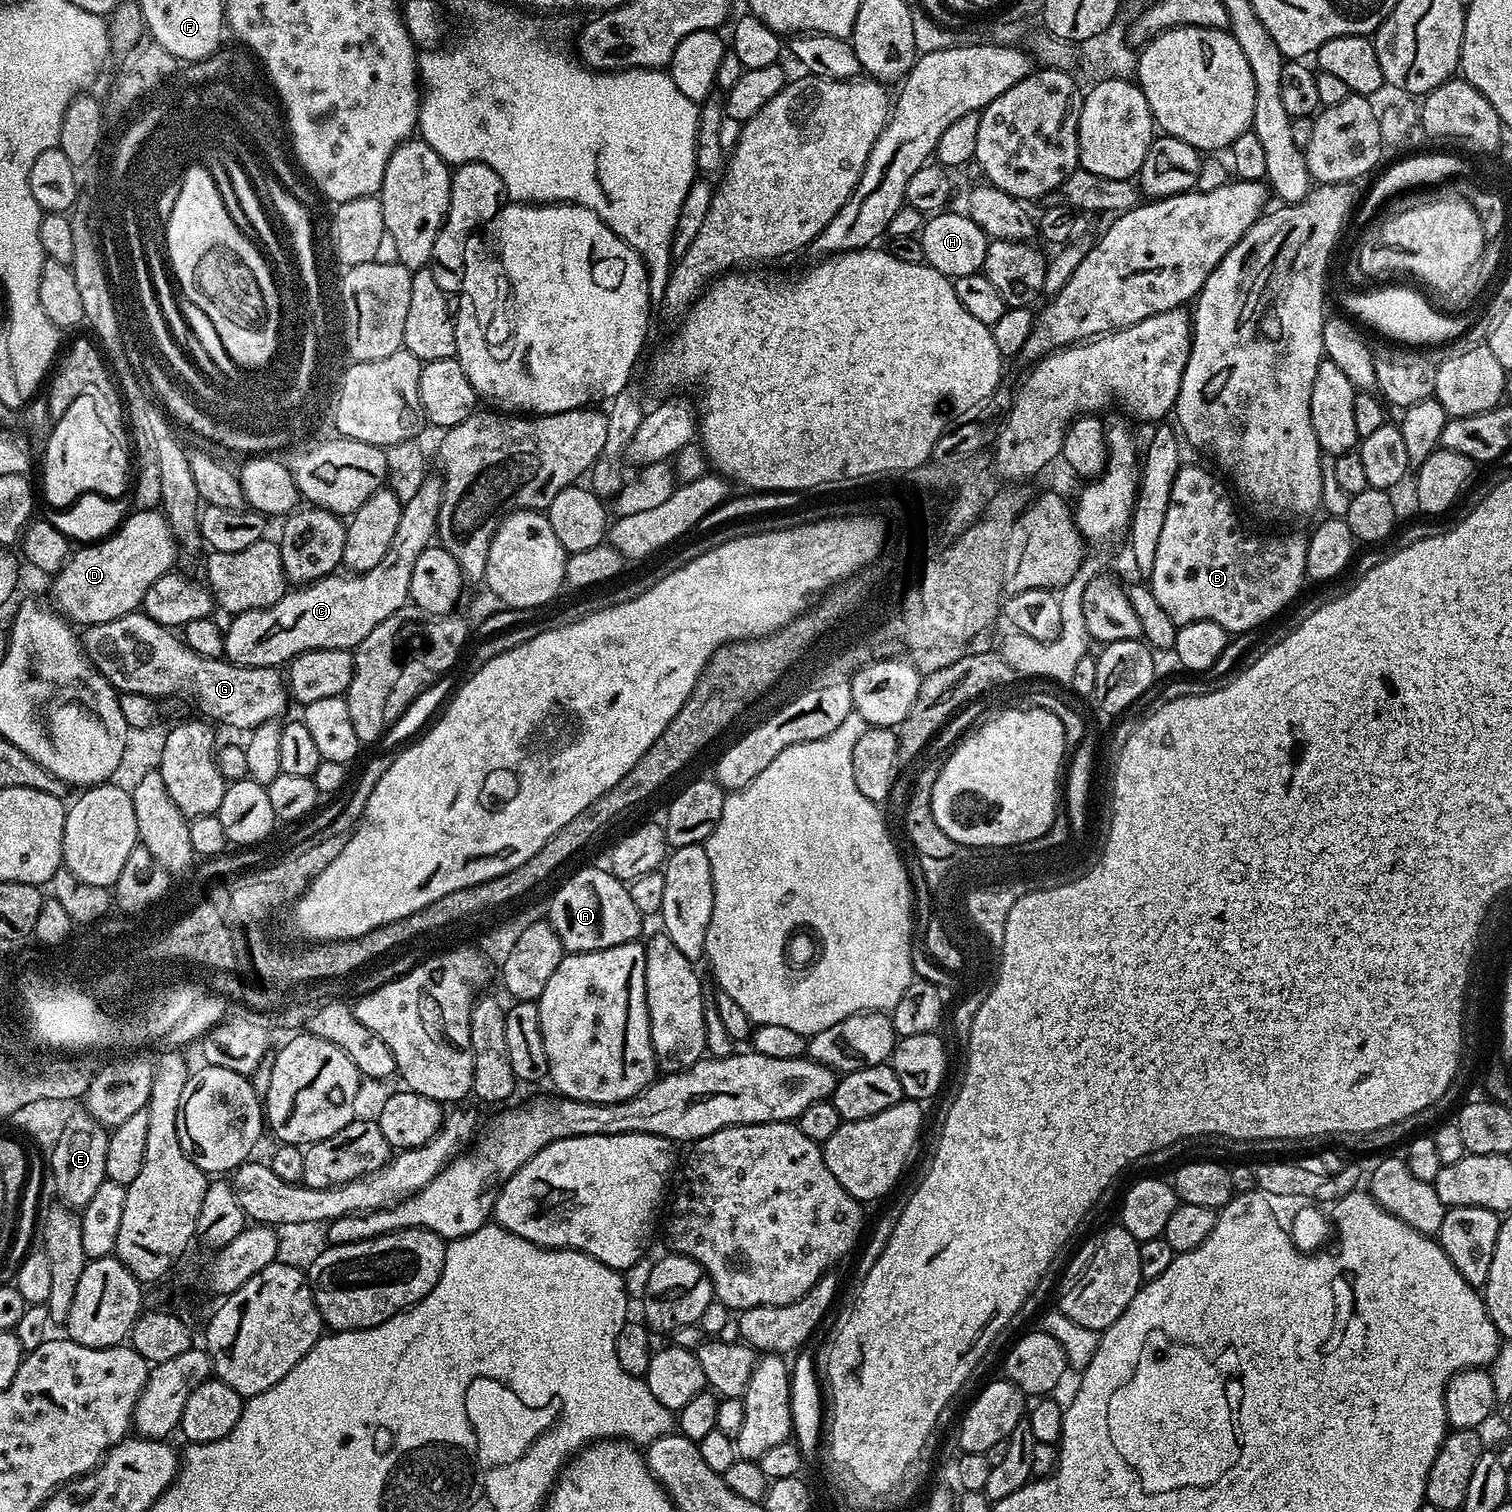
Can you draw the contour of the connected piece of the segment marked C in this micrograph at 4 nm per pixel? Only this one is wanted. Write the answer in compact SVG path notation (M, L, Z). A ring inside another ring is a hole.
M427 478L414 498L402 504L398 518L398 530L394 530L394 542L390 542L390 550L386 550L386 558L374 566L374 570L366 570L355 574L333 574L315 580L313 584L293 587L284 593L274 606L262 610L246 610L235 613L232 620L224 628L223 659L240 667L270 667L287 665L296 656L310 650L346 649L351 651L361 640L378 626L378 622L386 622L394 610L404 607L410 600L410 574L414 574L414 562L418 562L418 554L433 543L437 535L436 519L440 513L442 502L442 484L439 479Z

